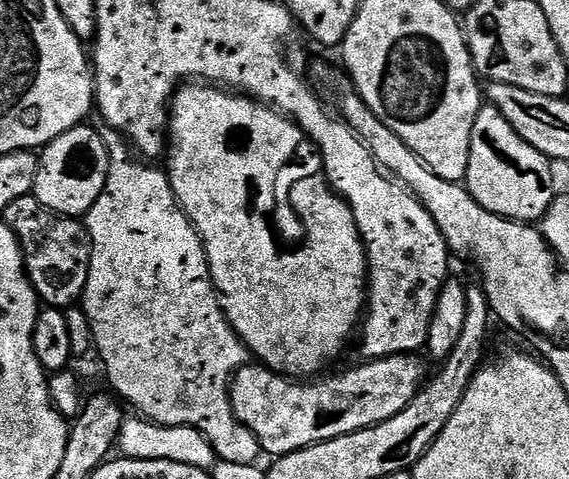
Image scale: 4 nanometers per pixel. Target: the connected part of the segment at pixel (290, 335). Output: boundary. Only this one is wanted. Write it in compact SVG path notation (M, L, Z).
M187 84L176 90L169 107L169 145L165 151L165 173L179 201L179 207L187 214L187 219L195 226L207 253L207 263L211 269L211 279L227 313L229 324L237 332L252 355L255 354L262 365L268 366L276 374L296 380L307 380L318 370L323 370L343 350L343 345L352 338L360 325L367 306L367 249L359 235L357 220L349 204L331 188L331 183L323 168L323 155L318 146L304 134L297 123L285 114L272 110L254 98L240 96L226 88L214 84Z

